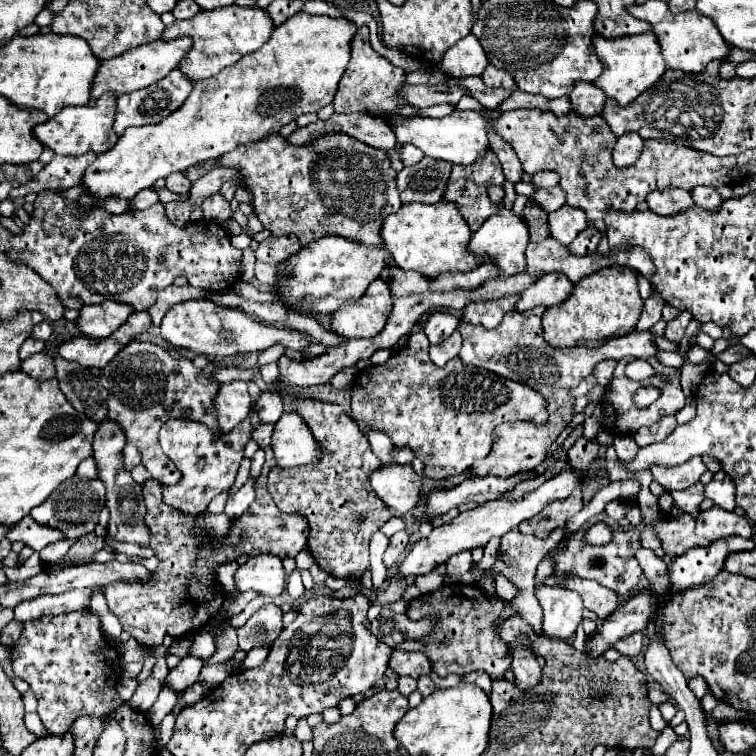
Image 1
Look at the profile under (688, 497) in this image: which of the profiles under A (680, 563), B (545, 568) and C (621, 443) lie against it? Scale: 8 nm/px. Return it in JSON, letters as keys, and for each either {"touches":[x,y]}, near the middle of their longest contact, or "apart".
{"A":"apart","B":"apart","C":"apart"}

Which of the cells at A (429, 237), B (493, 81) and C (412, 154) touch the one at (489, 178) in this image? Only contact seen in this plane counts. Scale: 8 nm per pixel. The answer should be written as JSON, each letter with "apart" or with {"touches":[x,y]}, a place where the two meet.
{"A":{"touches":[460,213]},"B":"apart","C":"apart"}

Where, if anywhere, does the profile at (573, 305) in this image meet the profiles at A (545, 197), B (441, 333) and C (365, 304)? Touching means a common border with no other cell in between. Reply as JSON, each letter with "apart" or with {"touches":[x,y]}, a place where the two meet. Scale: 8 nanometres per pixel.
{"A":"apart","B":"apart","C":"apart"}

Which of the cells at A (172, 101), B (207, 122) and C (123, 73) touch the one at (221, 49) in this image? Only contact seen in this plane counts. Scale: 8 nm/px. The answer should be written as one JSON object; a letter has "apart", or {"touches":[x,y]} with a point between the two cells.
{"A":{"touches":[184,75]},"B":{"touches":[237,61]},"C":{"touches":[181,37]}}

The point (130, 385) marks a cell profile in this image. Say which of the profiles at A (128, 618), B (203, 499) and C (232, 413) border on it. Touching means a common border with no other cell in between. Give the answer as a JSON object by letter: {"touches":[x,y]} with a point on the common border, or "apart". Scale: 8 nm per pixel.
{"A":{"touches":[156,481]},"B":{"touches":[167,455]},"C":{"touches":[214,407]}}

